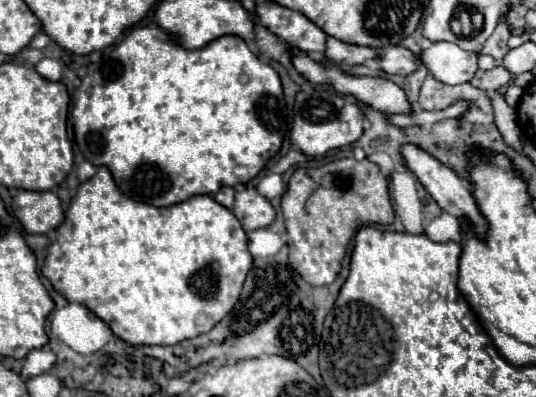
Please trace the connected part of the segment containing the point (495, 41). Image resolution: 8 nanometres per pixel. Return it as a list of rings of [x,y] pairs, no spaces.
[[[499,22],[499,26],[495,28],[495,32],[489,36],[489,40],[485,42],[481,54],[489,54],[495,60],[503,60],[507,54],[507,40],[509,40],[511,32],[507,28],[505,22]]]

